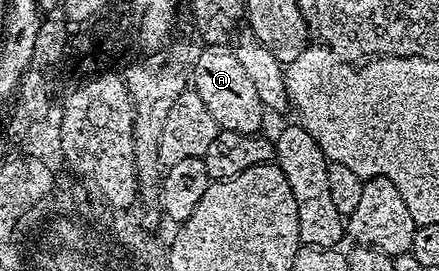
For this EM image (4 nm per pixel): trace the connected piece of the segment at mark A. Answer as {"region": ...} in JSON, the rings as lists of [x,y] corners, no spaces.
{"region":[[[210,45],[199,50],[192,68],[192,90],[200,93],[204,106],[216,117],[219,128],[232,133],[256,135],[263,130],[262,122],[268,118],[248,72],[236,61],[233,50],[226,45]]]}

